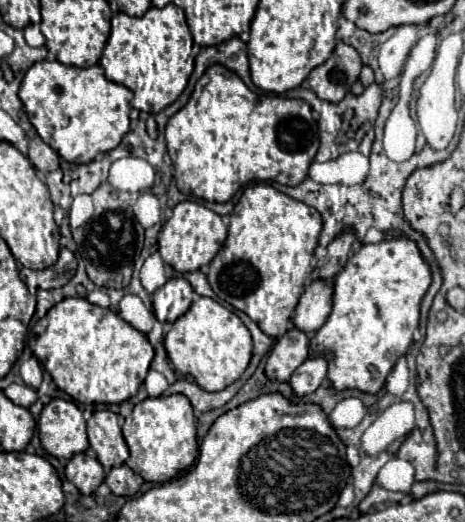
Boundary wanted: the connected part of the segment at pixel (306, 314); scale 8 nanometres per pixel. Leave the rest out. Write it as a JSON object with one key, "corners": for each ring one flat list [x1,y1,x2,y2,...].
{"corners":[[314,279,306,285,304,293,294,311,294,325,310,335,314,335,326,321,332,309,334,285,328,279]]}

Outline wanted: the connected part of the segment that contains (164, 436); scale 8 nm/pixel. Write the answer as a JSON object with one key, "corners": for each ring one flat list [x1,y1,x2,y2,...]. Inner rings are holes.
{"corners":[[182,395,170,397,148,397,134,407,131,415,132,425,122,425,122,433,128,445,130,459,126,465,138,473,144,481,166,483,176,479,180,473,192,467,198,457,198,439,196,439,196,419,192,413,190,401]]}

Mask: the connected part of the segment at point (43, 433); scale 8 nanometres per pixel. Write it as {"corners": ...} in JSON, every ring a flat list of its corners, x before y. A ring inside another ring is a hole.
{"corners":[[52,399,38,417,42,447,60,461,68,461,88,449,86,421,82,411,66,399]]}

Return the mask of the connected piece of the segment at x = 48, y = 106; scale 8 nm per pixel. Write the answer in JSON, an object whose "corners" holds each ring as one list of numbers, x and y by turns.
{"corners":[[38,61,26,71,18,97,42,141,68,163,82,165,94,161,98,153,120,145,122,137,128,133,130,101,134,93,106,79,100,65,82,69,58,61]]}

